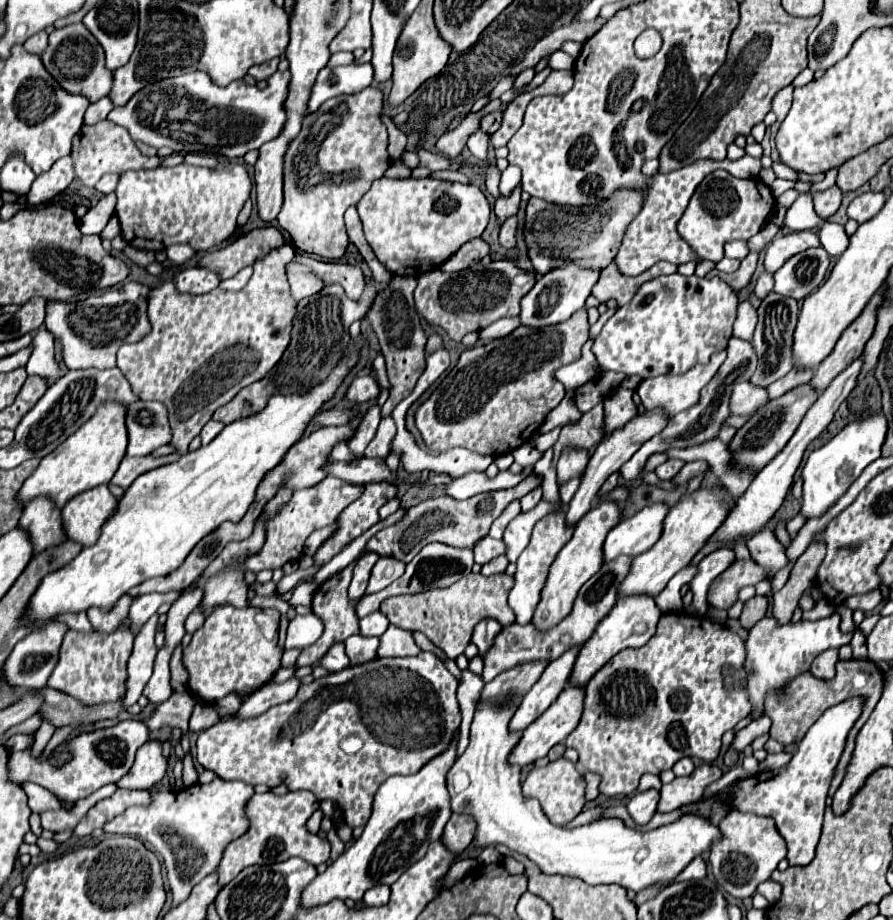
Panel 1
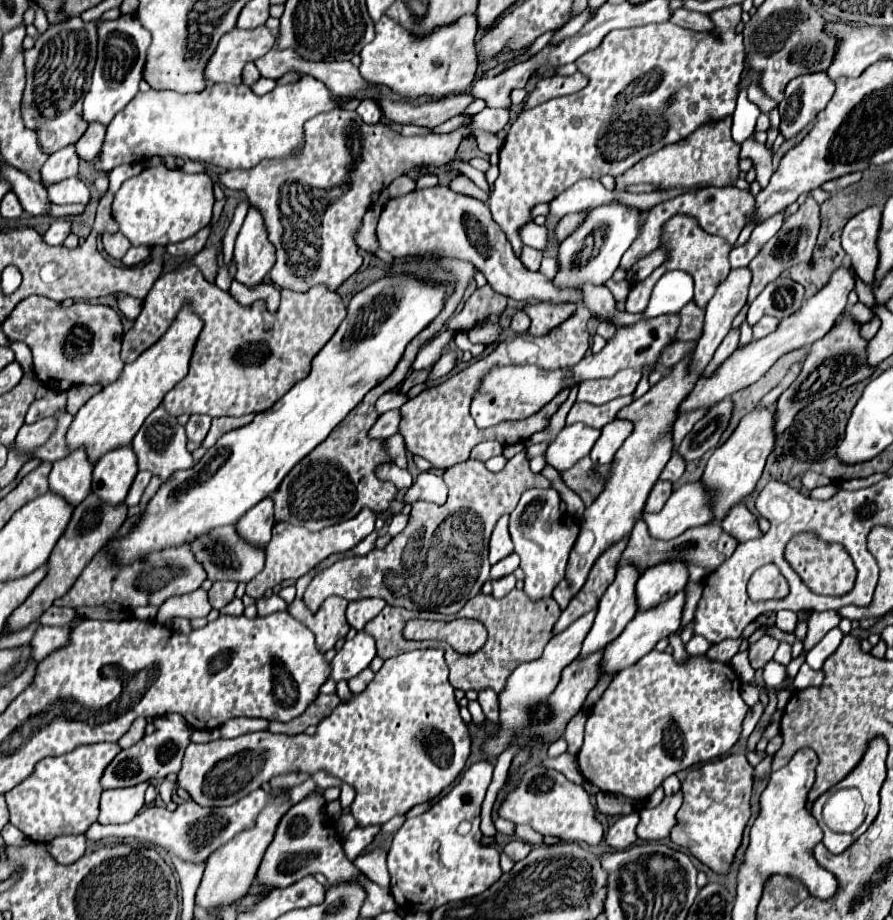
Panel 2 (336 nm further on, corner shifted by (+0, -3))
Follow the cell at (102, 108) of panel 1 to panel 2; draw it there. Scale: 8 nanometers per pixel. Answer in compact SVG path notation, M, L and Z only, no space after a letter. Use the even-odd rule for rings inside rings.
M67 145L65 149L59 149L57 153L49 155L49 159L41 169L41 177L47 185L51 185L77 175L77 169L79 169L79 155L75 151L75 145Z

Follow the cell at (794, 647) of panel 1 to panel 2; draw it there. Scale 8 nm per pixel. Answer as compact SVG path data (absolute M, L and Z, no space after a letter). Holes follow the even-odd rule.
M839 627L831 629L831 631L807 653L807 663L809 663L809 667L811 667L811 669L821 669L823 663L825 663L825 659L839 647L841 639L843 639L841 629L839 629Z

